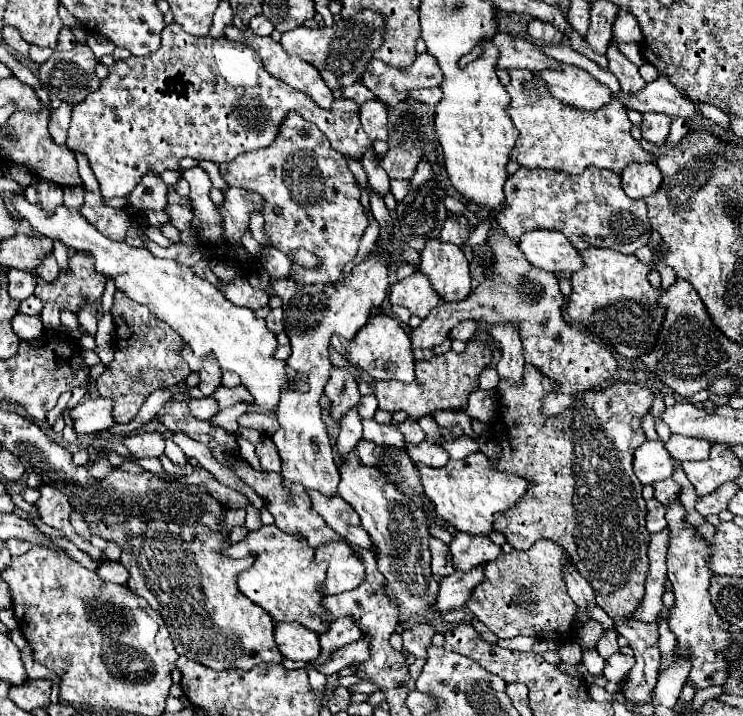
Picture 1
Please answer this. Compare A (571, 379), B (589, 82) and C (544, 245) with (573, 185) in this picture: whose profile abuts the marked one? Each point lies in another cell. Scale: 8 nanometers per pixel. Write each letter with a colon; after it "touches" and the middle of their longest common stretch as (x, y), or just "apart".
A: touches (509, 234)
B: apart
C: touches (555, 231)

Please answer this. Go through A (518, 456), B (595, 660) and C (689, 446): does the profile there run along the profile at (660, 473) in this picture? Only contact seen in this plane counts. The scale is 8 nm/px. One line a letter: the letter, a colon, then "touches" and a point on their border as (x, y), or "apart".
A: touches (632, 464)
B: apart
C: touches (667, 452)

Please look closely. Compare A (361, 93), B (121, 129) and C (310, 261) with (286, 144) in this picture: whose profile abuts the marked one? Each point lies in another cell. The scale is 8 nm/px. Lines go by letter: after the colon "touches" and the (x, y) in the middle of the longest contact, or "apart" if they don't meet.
A: apart
B: touches (279, 132)
C: touches (309, 251)

